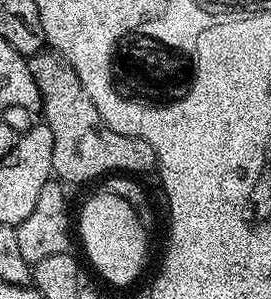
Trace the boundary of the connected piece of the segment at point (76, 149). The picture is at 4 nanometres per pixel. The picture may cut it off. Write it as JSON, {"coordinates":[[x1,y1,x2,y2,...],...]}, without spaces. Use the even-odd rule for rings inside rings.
{"coordinates":[[52,50,27,57,28,69,38,86,40,108,44,112,50,134,54,134,52,170,57,181,65,185,84,184,87,180,107,177,109,174,140,174,156,168,156,151,150,142,110,130,102,122,90,94,82,90,78,74,65,62,63,56]]}

